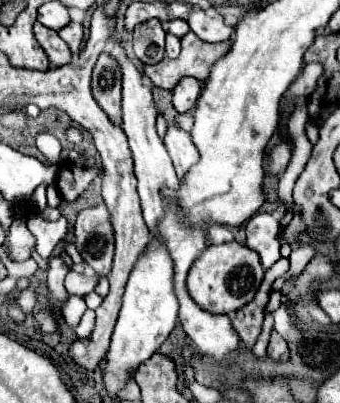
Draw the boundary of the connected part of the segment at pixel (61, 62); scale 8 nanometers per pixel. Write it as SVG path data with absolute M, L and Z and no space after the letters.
M37 22L37 26L33 28L33 32L35 32L35 38L39 38L39 44L41 44L41 48L45 50L49 62L51 62L53 66L57 66L57 68L69 64L69 62L71 62L69 46L65 46L65 42L59 38L59 34L53 32L53 30L49 30L49 28L45 28L45 26L39 24L39 22Z

